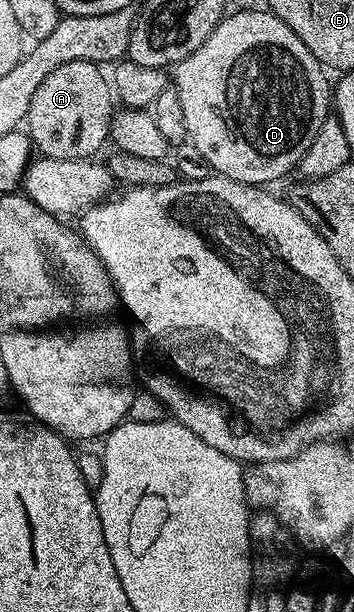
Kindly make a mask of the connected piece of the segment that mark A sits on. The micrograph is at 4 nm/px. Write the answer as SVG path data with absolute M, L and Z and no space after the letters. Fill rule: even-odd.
M76 61L64 63L57 67L37 87L31 97L31 105L27 109L25 124L30 124L28 134L33 142L33 148L43 157L52 159L72 159L85 161L93 158L94 153L102 144L107 144L110 135L110 125L114 122L116 112L116 97L112 92L111 82L101 73L97 64L90 61Z

